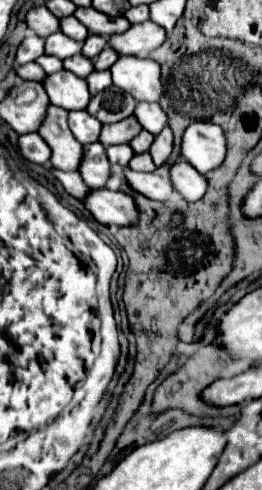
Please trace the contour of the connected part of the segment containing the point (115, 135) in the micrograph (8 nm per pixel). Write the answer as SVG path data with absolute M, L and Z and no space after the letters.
M130 116L128 120L120 120L116 124L104 124L98 142L104 146L112 146L112 144L128 144L132 140L132 136L136 136L136 132L140 132L140 124L134 116Z

